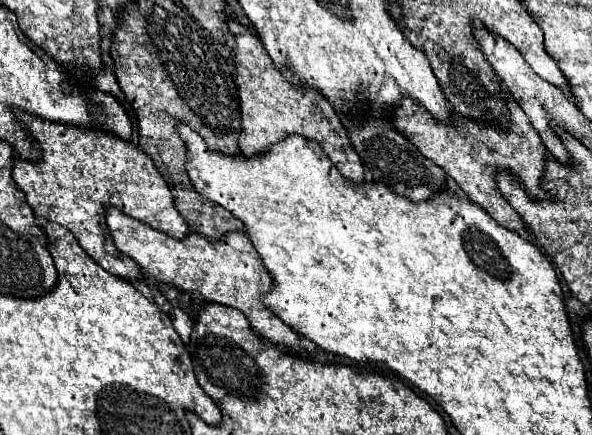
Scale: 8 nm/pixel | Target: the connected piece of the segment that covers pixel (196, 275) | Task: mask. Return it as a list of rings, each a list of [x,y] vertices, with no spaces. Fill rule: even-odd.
[[[107,210],[107,226],[115,240],[115,246],[123,254],[133,258],[145,270],[145,274],[153,274],[161,282],[175,284],[201,302],[217,302],[237,308],[247,316],[253,332],[261,338],[293,348],[295,352],[305,352],[299,336],[285,322],[281,322],[277,314],[265,308],[263,296],[271,290],[273,278],[269,272],[265,272],[265,264],[259,252],[253,248],[245,234],[233,232],[225,234],[219,242],[209,242],[203,236],[191,232],[185,240],[175,240],[165,232],[153,230],[151,226],[123,214],[121,210]]]

